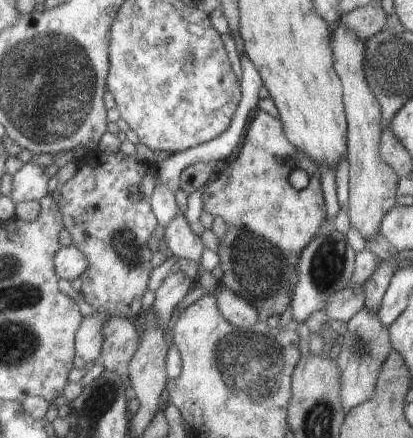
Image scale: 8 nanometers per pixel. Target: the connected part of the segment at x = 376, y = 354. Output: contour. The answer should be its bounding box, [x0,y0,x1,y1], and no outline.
[336,307,394,414]

